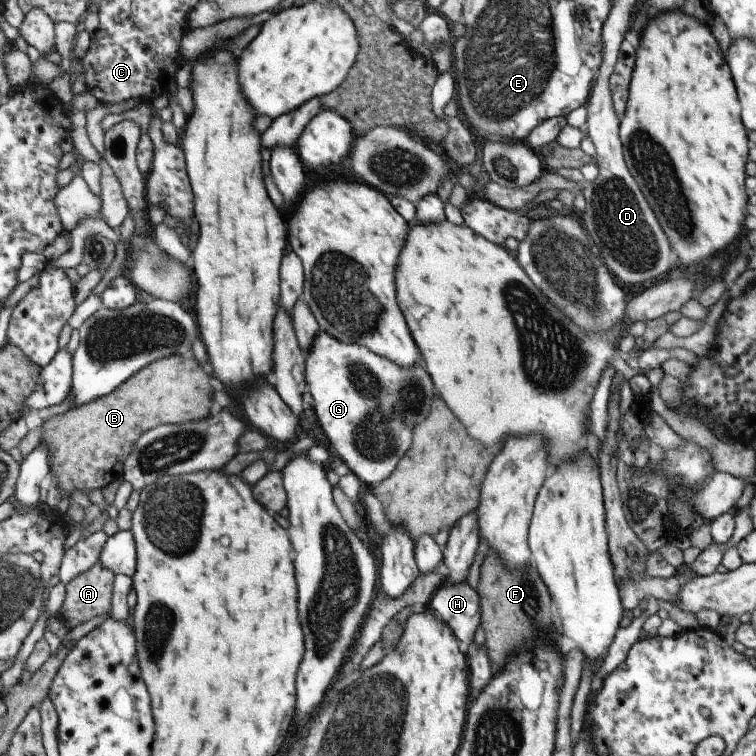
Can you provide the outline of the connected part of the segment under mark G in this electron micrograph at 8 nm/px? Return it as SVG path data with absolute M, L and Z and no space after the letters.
M326 331L315 334L309 352L304 355L304 381L306 391L313 398L312 409L318 424L331 448L361 483L368 488L385 480L397 466L399 458L411 446L411 430L427 418L431 406L431 380L425 374L423 364L401 368L383 356L359 346L355 342L344 343L329 336Z

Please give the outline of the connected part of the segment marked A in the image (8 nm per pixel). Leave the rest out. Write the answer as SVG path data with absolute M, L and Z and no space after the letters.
M96 562L64 584L65 595L58 619L68 630L91 618L109 615L114 574Z

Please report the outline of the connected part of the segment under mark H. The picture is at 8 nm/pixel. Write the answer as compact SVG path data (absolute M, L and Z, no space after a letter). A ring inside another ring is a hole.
M443 581L431 594L426 609L445 622L459 642L471 644L475 628L480 625L478 600L476 590L467 582L451 584Z

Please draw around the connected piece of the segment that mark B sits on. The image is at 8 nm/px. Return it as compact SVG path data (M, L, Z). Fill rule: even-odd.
M173 354L159 358L143 366L127 380L123 381L113 392L109 392L89 404L69 408L63 414L51 416L40 425L43 446L49 452L49 473L55 476L57 488L63 496L70 497L73 492L87 494L93 488L103 488L109 482L121 479L121 466L127 454L133 450L135 440L161 424L179 424L207 418L209 410L209 384L207 374L197 366L193 358L183 358Z

